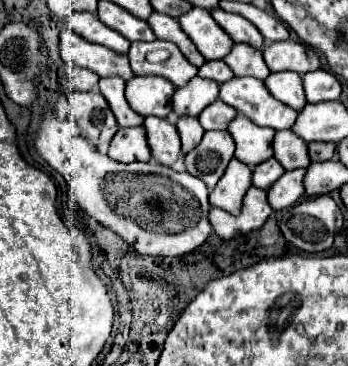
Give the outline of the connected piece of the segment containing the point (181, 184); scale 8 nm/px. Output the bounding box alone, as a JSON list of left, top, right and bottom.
[35,109,213,257]

